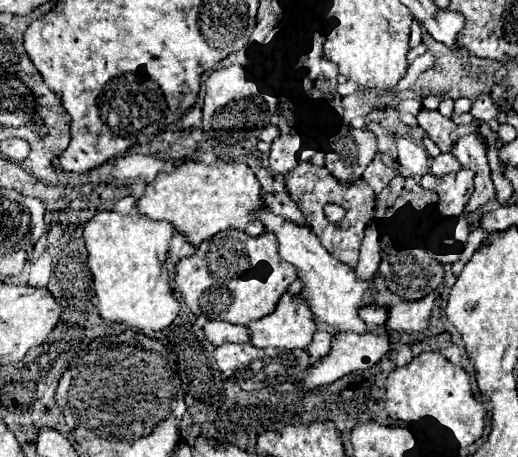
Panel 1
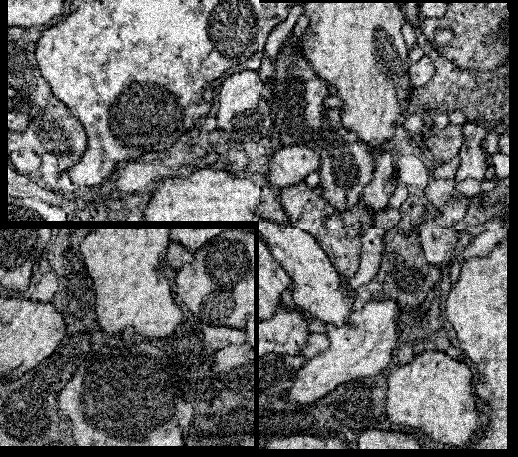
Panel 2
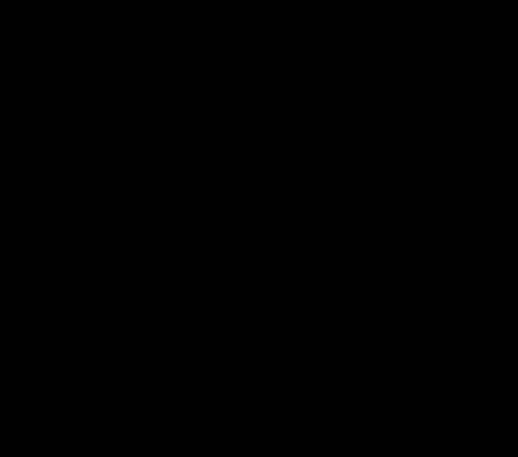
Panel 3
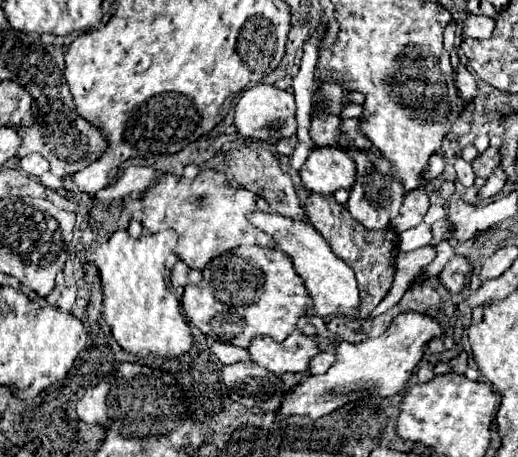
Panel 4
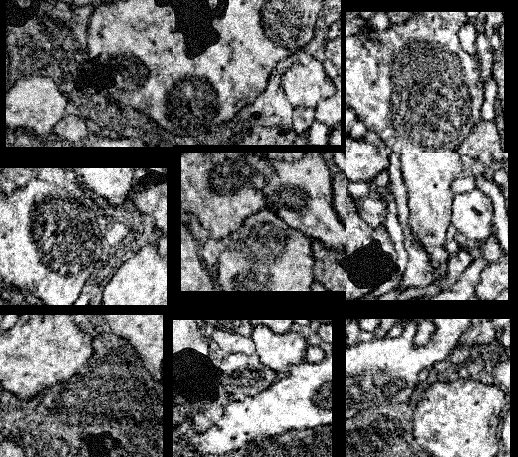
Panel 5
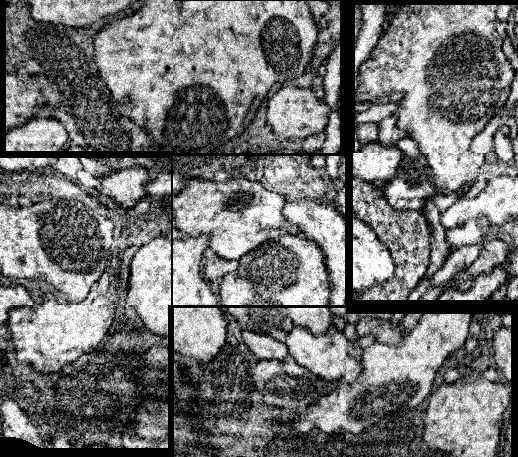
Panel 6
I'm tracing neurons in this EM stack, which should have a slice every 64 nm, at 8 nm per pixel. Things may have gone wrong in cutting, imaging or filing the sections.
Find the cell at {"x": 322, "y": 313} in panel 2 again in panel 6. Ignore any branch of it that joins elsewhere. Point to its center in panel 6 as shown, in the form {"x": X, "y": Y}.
{"x": 363, "y": 260}

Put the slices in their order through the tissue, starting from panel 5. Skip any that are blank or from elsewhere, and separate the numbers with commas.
5, 6, 4, 2, 1

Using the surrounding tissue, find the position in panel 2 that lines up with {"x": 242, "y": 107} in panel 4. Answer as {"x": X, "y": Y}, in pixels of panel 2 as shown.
{"x": 224, "y": 98}

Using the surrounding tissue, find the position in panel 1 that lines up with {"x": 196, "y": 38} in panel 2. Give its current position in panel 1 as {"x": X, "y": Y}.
{"x": 185, "y": 32}

